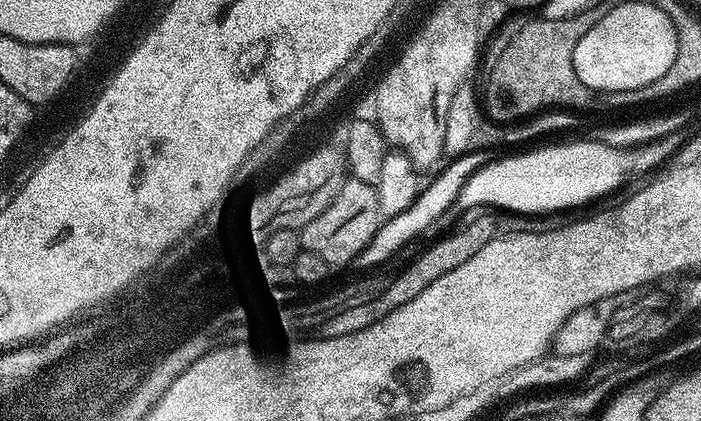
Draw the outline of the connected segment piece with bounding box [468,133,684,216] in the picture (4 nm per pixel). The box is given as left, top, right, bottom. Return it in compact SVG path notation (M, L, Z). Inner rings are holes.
M681 133L668 134L658 140L634 147L618 147L587 138L581 138L581 140L578 138L573 140L568 148L551 149L545 145L536 150L529 149L519 159L513 158L504 161L504 164L496 165L496 168L500 168L500 196L488 196L488 200L472 200L472 204L468 204L468 206L472 211L479 208L491 208L525 216L556 214L554 212L558 210L574 208L604 196L634 176L638 176L658 165L658 167L661 167L683 147L684 138L682 137Z

